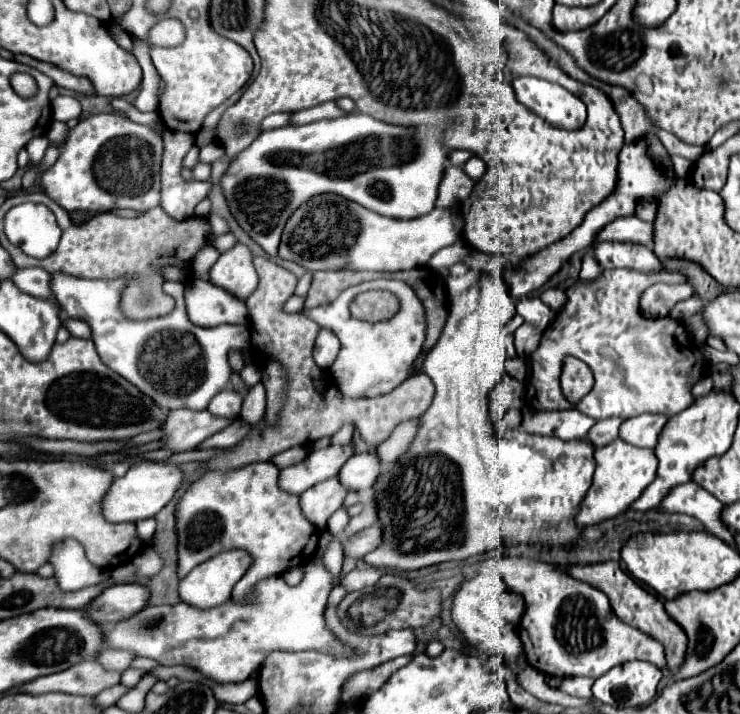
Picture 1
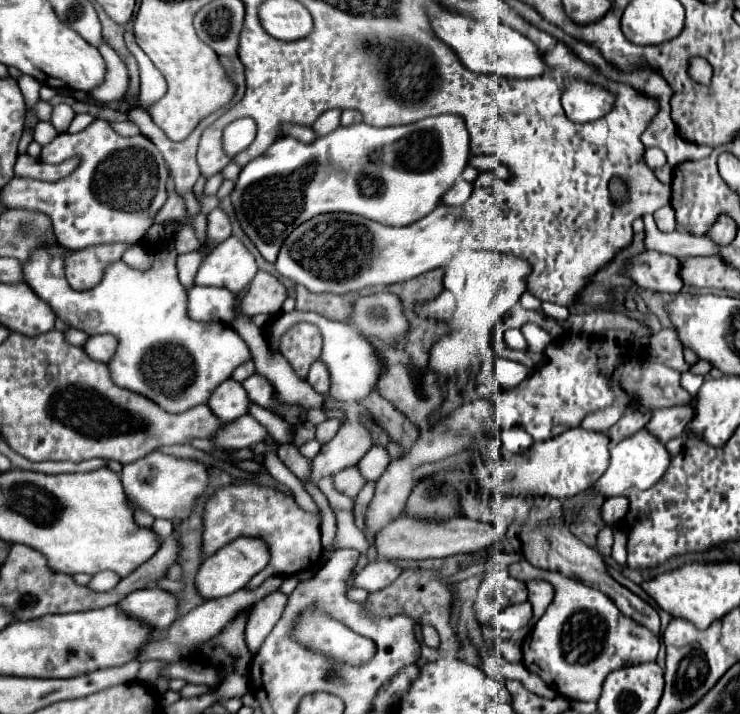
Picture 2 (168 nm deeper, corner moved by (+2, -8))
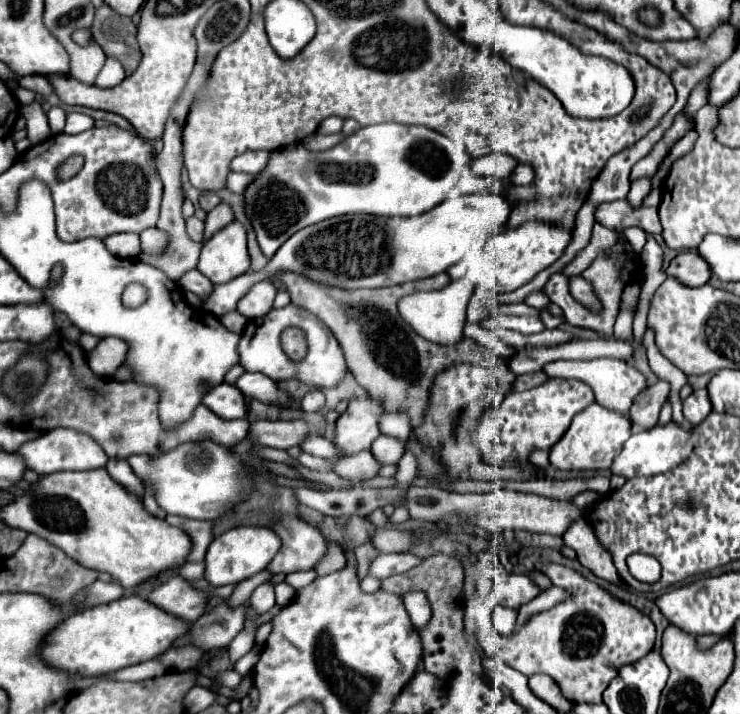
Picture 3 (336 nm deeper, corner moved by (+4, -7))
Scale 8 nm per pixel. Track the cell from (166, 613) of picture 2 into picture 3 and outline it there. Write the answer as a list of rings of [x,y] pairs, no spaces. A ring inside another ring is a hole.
[[[175,575],[159,583],[157,587],[153,587],[147,595],[147,601],[157,605],[169,615],[175,615],[187,623],[193,623],[203,613],[205,595],[207,593],[193,589],[185,579]]]

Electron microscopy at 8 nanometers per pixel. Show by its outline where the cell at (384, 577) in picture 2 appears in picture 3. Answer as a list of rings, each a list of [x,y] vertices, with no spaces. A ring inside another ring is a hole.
[[[379,553],[379,557],[369,567],[369,575],[387,579],[391,575],[409,571],[411,567],[415,567],[415,563],[421,563],[421,559],[411,553]]]

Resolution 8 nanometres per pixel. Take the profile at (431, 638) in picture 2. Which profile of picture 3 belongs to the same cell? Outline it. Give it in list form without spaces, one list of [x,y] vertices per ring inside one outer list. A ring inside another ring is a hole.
[[[407,593],[407,595],[403,595],[403,601],[405,601],[405,607],[411,617],[413,627],[423,629],[431,619],[431,607],[429,607],[425,595],[423,593]]]

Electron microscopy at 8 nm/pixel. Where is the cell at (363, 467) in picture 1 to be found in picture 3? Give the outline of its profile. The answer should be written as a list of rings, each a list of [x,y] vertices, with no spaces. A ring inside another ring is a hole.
[[[381,435],[373,445],[371,445],[371,453],[373,457],[381,463],[381,465],[395,465],[401,455],[405,453],[405,445],[393,437],[385,437]]]

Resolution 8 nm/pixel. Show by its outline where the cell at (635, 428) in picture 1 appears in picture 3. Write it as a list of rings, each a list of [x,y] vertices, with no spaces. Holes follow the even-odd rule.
[[[705,389],[693,391],[687,399],[681,401],[681,405],[683,405],[683,417],[685,417],[691,425],[701,423],[701,421],[711,413],[709,397],[707,397],[707,391],[705,391]]]

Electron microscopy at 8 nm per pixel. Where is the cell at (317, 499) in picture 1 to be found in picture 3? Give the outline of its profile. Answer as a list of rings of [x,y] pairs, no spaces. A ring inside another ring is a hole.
[[[361,451],[351,457],[343,457],[335,463],[335,473],[347,481],[373,479],[379,471],[379,463],[373,459],[371,451]]]

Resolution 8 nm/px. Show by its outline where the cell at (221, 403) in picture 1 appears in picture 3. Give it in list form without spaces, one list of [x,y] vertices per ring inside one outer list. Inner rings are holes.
[[[229,383],[215,385],[203,397],[203,405],[207,405],[221,419],[241,419],[247,415],[245,395],[235,385]]]

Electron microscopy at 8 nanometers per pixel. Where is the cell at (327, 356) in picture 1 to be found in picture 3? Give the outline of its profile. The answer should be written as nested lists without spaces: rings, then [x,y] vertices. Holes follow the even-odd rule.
[[[311,389],[301,401],[303,411],[319,411],[323,405],[325,405],[325,395],[321,393],[321,389]]]

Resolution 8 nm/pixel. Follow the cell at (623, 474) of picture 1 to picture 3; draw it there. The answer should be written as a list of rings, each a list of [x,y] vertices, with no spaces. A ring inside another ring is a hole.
[[[667,423],[667,425],[655,425],[653,429],[647,429],[647,431],[639,431],[639,433],[633,433],[625,445],[623,445],[623,451],[617,455],[617,459],[613,459],[613,467],[611,467],[611,475],[621,475],[625,479],[633,479],[641,475],[655,475],[655,473],[665,473],[669,471],[673,465],[681,463],[685,459],[685,447],[683,443],[689,443],[689,449],[687,449],[687,455],[691,453],[691,441],[689,441],[689,433],[675,425],[675,423]]]

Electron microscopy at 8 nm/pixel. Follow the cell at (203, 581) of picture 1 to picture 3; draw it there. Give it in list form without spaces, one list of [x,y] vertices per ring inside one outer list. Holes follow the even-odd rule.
[[[253,525],[233,527],[211,541],[205,555],[205,579],[213,587],[235,585],[243,579],[249,579],[269,565],[269,561],[275,557],[279,547],[281,547],[281,539],[269,527],[253,527]]]

